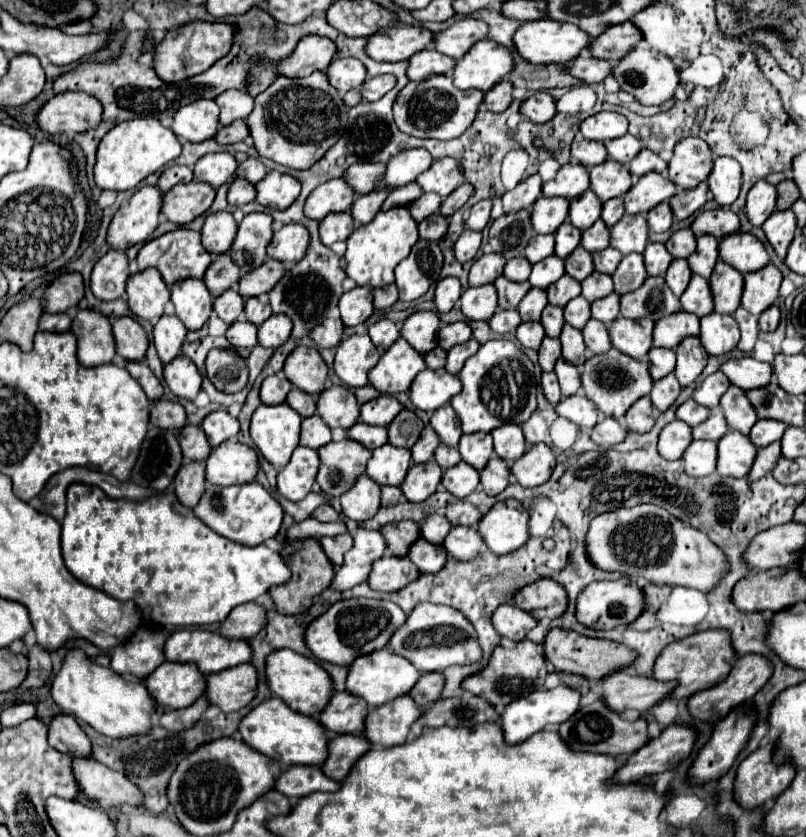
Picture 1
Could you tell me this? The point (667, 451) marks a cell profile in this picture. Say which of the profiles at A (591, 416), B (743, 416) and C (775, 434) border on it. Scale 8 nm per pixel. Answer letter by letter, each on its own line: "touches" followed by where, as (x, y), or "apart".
A: apart
B: apart
C: apart

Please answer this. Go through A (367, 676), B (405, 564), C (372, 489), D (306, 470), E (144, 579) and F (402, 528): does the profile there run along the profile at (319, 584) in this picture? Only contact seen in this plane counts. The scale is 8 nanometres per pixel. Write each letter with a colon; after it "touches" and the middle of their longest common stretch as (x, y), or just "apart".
A: apart
B: apart
C: apart
D: apart
E: touches (289, 568)
F: apart

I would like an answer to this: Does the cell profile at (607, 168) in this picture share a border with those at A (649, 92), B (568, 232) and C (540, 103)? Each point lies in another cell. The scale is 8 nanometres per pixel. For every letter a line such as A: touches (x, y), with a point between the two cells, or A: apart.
A: apart
B: apart
C: apart

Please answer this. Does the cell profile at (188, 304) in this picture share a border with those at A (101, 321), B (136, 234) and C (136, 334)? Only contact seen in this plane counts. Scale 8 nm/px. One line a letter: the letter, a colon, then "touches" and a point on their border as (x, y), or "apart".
A: apart
B: apart
C: apart

